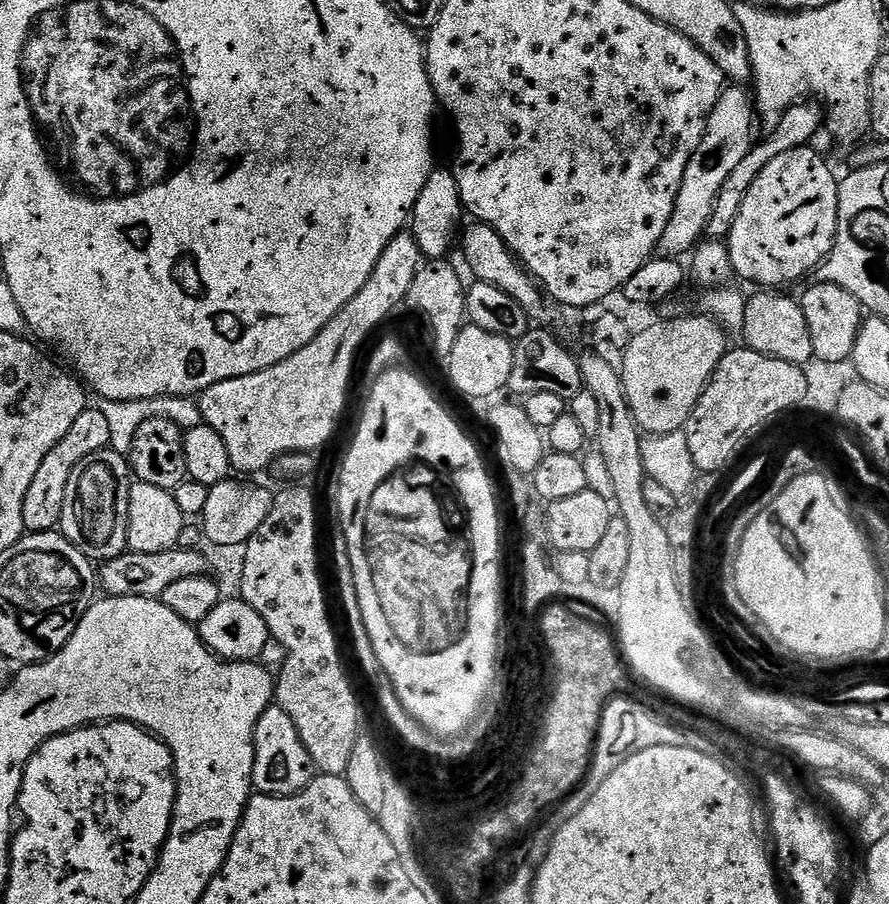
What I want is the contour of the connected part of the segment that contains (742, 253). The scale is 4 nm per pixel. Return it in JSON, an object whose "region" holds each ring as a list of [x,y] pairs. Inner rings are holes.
{"region":[[[812,146],[791,148],[778,154],[764,170],[754,178],[746,198],[742,198],[742,210],[734,218],[734,226],[726,238],[732,271],[737,277],[749,280],[756,286],[776,290],[779,284],[792,284],[807,272],[815,273],[830,254],[836,237],[838,222],[838,176],[828,169],[828,164],[812,149]]]}

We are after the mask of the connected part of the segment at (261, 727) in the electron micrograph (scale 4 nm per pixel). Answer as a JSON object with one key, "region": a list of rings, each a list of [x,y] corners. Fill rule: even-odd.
{"region":[[[270,706],[258,718],[258,726],[254,730],[254,770],[252,771],[252,787],[257,793],[266,796],[293,796],[303,790],[314,779],[314,769],[310,750],[302,746],[302,738],[298,738],[298,726],[290,719],[290,714],[279,706]]]}

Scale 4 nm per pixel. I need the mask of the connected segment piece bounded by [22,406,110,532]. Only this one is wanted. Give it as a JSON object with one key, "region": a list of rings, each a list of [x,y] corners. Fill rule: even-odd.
{"region":[[[89,406],[82,414],[78,414],[74,426],[46,454],[42,466],[38,466],[38,474],[34,474],[34,482],[30,482],[30,490],[26,490],[26,502],[22,502],[22,518],[28,532],[50,532],[59,525],[62,518],[62,506],[66,498],[66,482],[70,482],[70,474],[74,474],[74,466],[82,462],[90,454],[107,448],[110,445],[110,426],[106,422],[106,414],[99,407]]]}

